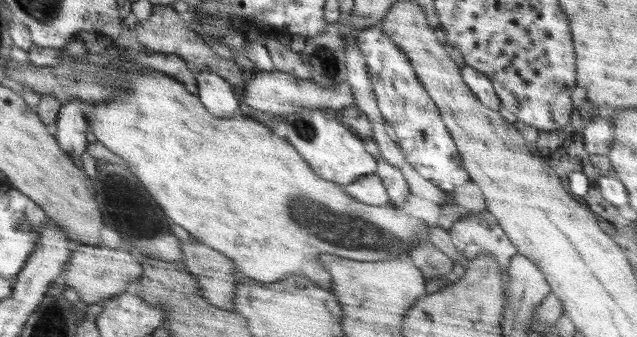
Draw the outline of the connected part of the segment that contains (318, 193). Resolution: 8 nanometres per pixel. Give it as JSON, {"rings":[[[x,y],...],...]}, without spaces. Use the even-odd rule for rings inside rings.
{"rings":[[[35,44],[26,52],[33,66],[70,65],[71,67],[81,69],[81,71],[86,71],[91,74],[97,73],[97,75],[101,76],[113,75],[115,80],[118,79],[125,82],[125,93],[123,93],[121,97],[91,103],[91,113],[86,117],[88,131],[91,131],[91,133],[95,135],[95,139],[97,139],[99,143],[103,143],[109,151],[112,151],[115,155],[125,160],[124,165],[130,167],[131,171],[138,177],[139,181],[143,183],[143,187],[147,189],[150,196],[161,206],[161,209],[172,223],[181,225],[196,241],[208,245],[211,249],[215,249],[219,253],[226,255],[234,263],[235,269],[248,278],[257,280],[263,284],[273,284],[287,278],[291,273],[301,273],[301,275],[309,277],[313,284],[317,284],[329,291],[332,286],[332,277],[328,271],[319,267],[318,255],[321,255],[321,253],[331,253],[331,255],[337,257],[345,257],[345,259],[357,261],[381,261],[387,258],[401,258],[411,264],[408,258],[408,251],[413,246],[416,246],[422,239],[429,239],[427,235],[429,225],[416,217],[407,215],[399,206],[391,203],[385,206],[373,206],[357,201],[357,199],[345,193],[344,186],[341,184],[319,177],[319,175],[311,170],[311,167],[303,160],[301,154],[286,138],[275,135],[267,126],[257,123],[255,119],[247,119],[247,117],[241,117],[241,119],[237,119],[235,116],[231,118],[215,117],[205,109],[205,106],[201,104],[201,101],[196,95],[189,94],[187,90],[185,90],[185,87],[180,81],[174,80],[171,76],[167,76],[163,72],[139,69],[139,67],[131,61],[131,57],[129,57],[125,51],[121,51],[121,48],[119,49],[119,47],[113,45],[112,49],[111,53],[107,53],[107,50],[105,53],[99,53],[99,55],[91,55],[87,52],[85,55],[73,59],[67,57],[60,49],[43,48]],[[293,203],[299,203],[299,213],[303,211],[301,207],[309,207],[309,209],[305,209],[307,213],[301,213],[299,219],[293,219],[293,217],[291,217],[291,207],[293,207]]]}

